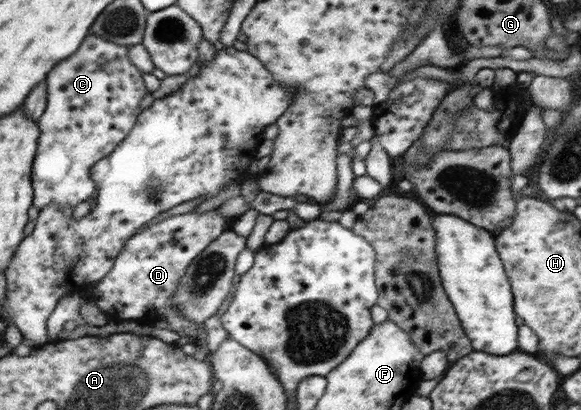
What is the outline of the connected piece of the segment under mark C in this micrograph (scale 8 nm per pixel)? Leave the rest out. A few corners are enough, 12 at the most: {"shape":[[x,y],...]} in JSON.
{"shape":[[95,33],[46,76],[39,211],[75,208],[147,94]]}

